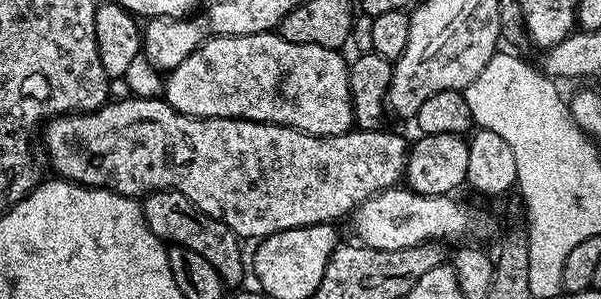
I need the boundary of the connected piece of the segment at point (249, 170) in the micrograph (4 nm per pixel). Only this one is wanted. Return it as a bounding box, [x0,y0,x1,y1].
[43,98,409,234]

